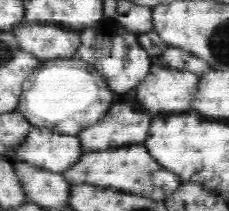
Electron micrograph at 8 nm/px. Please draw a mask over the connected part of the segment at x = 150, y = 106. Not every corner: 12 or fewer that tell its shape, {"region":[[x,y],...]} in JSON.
{"region":[[153,63],[135,89],[153,116],[187,111],[200,76]]}

